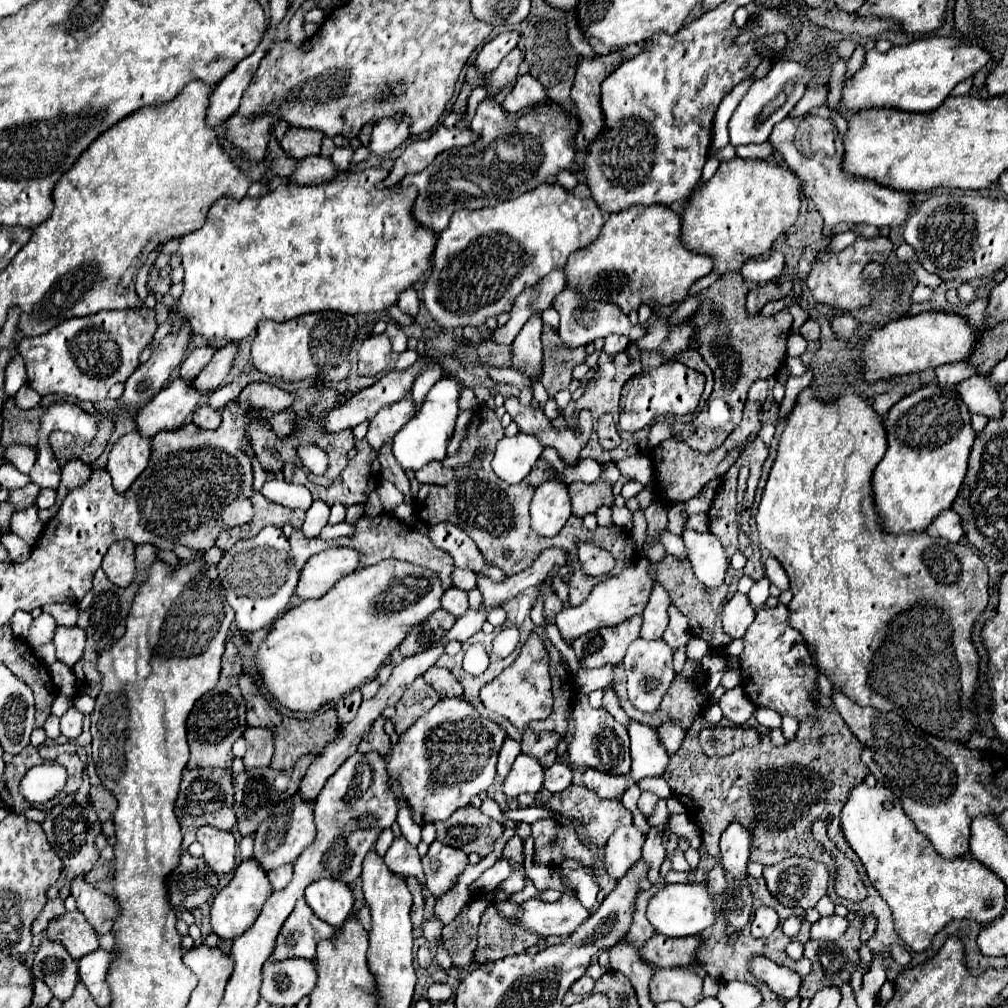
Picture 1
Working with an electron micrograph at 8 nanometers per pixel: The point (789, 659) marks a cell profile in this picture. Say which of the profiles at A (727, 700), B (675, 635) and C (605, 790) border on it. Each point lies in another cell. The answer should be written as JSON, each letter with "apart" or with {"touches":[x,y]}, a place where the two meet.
{"A":{"touches":[747,696]},"B":"apart","C":"apart"}

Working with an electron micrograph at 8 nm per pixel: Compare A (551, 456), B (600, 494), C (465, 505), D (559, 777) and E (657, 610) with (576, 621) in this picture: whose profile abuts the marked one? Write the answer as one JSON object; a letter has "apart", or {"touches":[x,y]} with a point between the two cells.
{"A":"apart","B":"apart","C":{"touches":[627,565]},"D":"apart","E":{"touches":[648,598]}}

